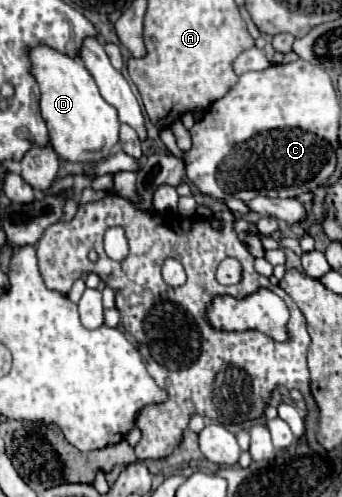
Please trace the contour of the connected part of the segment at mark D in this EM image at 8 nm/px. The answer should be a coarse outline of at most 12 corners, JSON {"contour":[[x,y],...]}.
{"contour":[[29,48],[59,160],[107,158],[117,110],[83,62]]}

